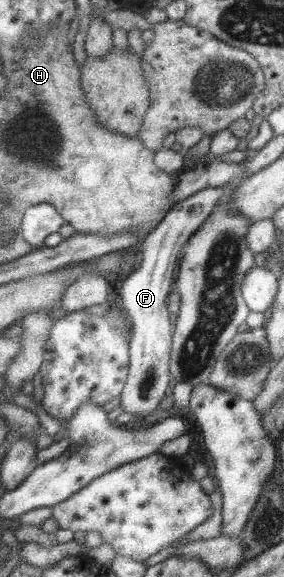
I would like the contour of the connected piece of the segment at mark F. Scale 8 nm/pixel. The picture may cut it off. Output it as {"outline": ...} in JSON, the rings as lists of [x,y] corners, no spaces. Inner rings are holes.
{"outline":[[[206,187],[179,200],[178,203],[174,203],[169,208],[169,211],[166,212],[166,216],[162,217],[162,220],[156,224],[156,227],[151,232],[148,232],[148,236],[139,242],[138,248],[142,252],[140,266],[136,270],[131,270],[130,274],[122,282],[122,288],[119,290],[120,304],[129,320],[130,342],[128,347],[129,370],[123,389],[119,394],[119,406],[124,412],[129,412],[133,416],[137,416],[138,419],[144,419],[154,412],[154,409],[159,406],[160,400],[166,396],[173,383],[169,375],[169,355],[171,352],[173,325],[170,324],[168,319],[169,310],[167,309],[166,299],[168,299],[169,293],[173,288],[174,268],[177,268],[176,262],[178,262],[180,248],[182,248],[184,243],[187,243],[190,236],[206,221],[208,215],[214,211],[222,195],[222,187]]]}

